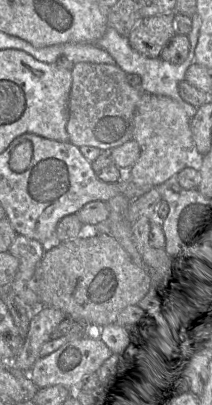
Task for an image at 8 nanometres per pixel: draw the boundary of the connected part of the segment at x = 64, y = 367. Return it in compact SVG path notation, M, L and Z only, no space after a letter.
M96 334L84 336L68 342L58 350L40 357L28 372L30 379L40 389L53 385L62 385L68 389L77 389L85 376L97 372L107 359L111 350Z

